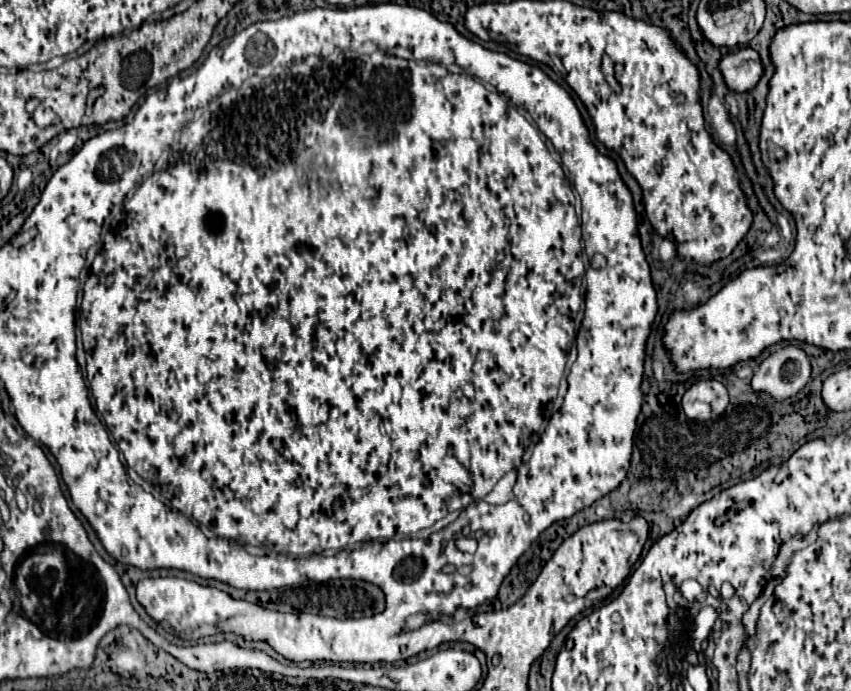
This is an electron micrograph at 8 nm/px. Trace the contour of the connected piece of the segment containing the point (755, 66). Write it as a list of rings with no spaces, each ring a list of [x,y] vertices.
[[[747,47],[747,49],[739,49],[723,55],[719,61],[719,71],[723,75],[727,89],[745,93],[757,85],[763,73],[763,65],[759,61],[757,51]]]

